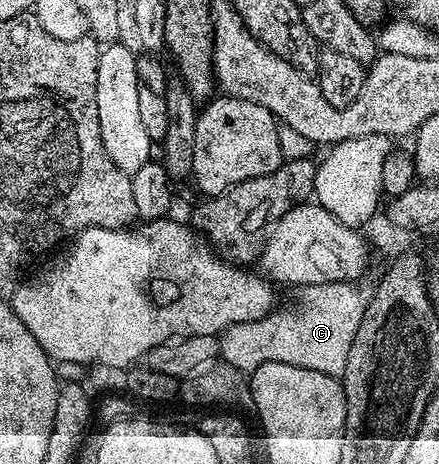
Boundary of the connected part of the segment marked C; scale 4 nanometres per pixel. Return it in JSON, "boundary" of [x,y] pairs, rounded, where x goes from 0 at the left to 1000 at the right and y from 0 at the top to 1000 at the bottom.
{"boundary":[[[756,608],[681,619],[679,649],[663,664],[636,662],[601,685],[540,698],[503,718],[503,774],[554,806],[579,802],[601,789],[601,780],[647,780],[656,789],[777,813],[838,644],[836,631],[825,631],[815,616],[806,608]]]}

